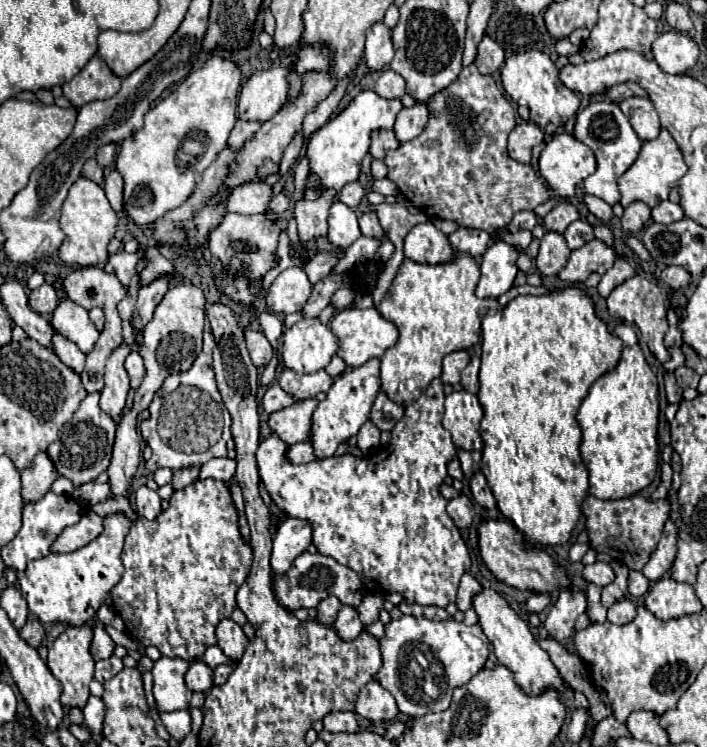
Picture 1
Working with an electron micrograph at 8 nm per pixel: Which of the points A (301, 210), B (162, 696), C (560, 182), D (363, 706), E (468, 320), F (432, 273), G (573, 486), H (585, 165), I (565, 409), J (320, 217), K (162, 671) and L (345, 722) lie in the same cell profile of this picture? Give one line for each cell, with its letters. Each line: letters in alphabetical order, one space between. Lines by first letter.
A J
B K
C H
D
E F
G I
L

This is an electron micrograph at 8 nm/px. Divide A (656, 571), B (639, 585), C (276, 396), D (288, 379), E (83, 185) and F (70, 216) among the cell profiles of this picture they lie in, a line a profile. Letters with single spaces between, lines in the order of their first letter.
A
B
C
D
E F

